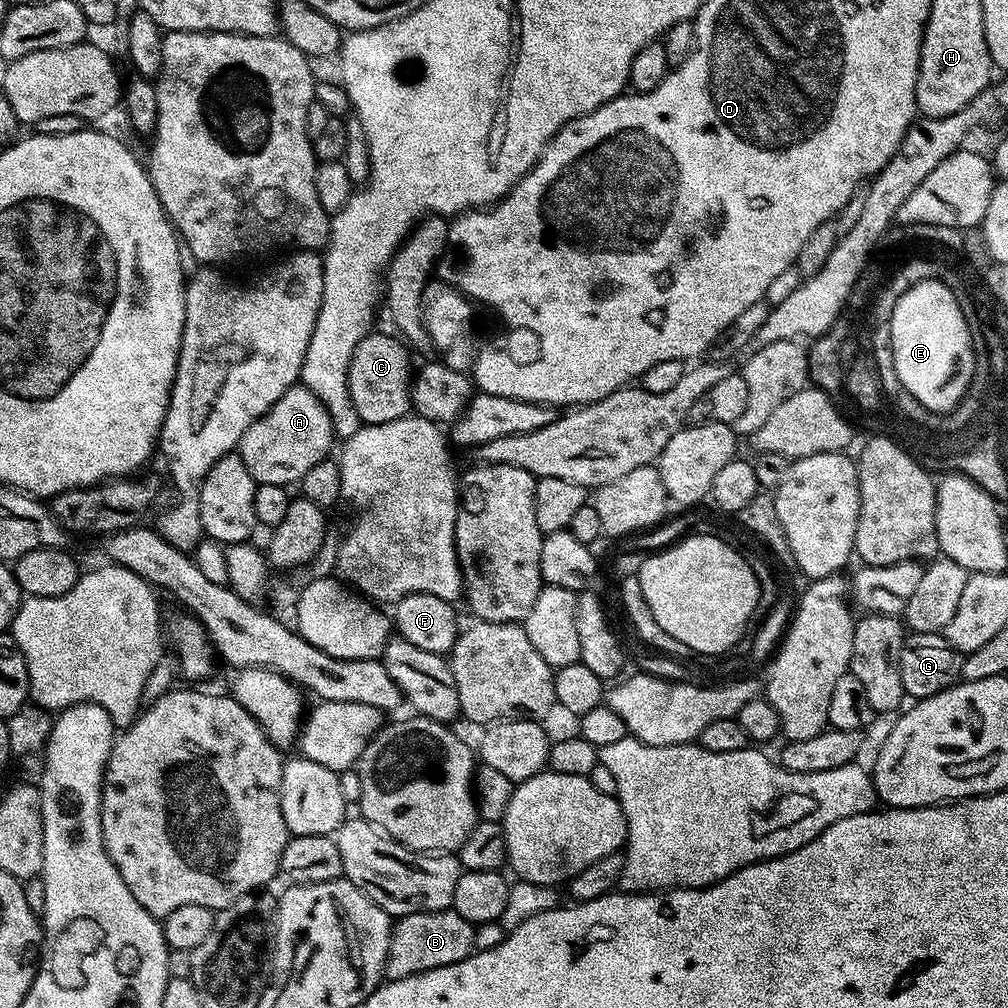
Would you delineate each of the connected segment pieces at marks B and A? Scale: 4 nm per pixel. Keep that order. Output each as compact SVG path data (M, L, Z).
M451 910L419 912L399 917L392 925L384 974L388 980L410 978L426 970L457 964L472 955L474 925Z
M287 388L262 418L246 430L238 445L238 455L257 484L295 485L317 462L329 459L334 441L330 414L308 388Z

